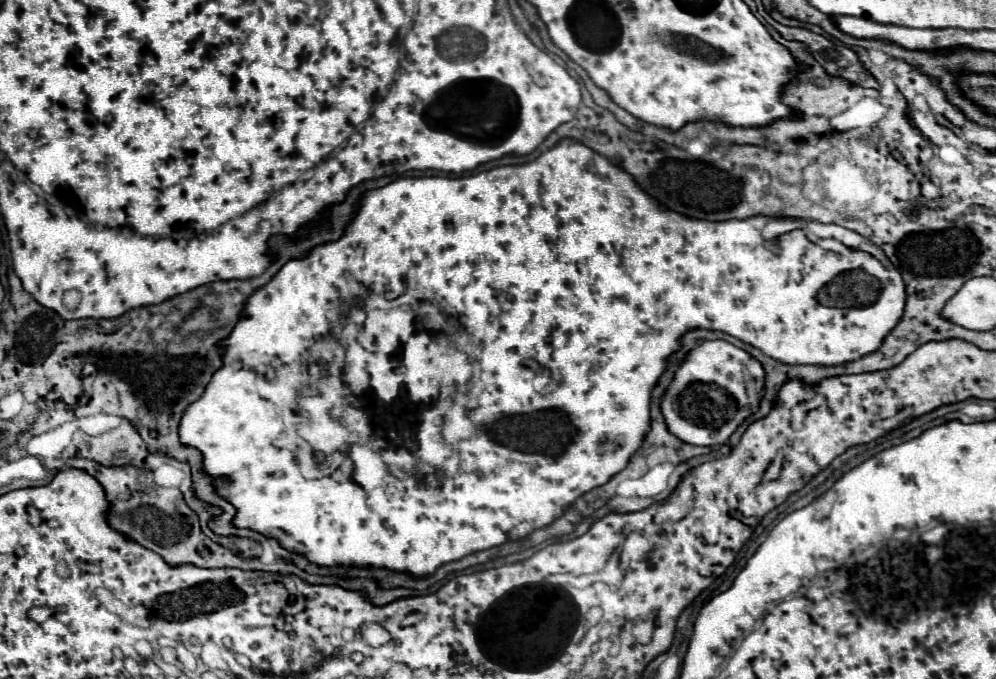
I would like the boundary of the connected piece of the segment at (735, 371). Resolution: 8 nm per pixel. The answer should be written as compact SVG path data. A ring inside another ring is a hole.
M702 341L696 345L686 353L660 399L660 411L668 431L690 445L726 443L754 409L750 405L748 377L754 381L752 397L758 401L764 391L764 369L752 355L728 341Z

